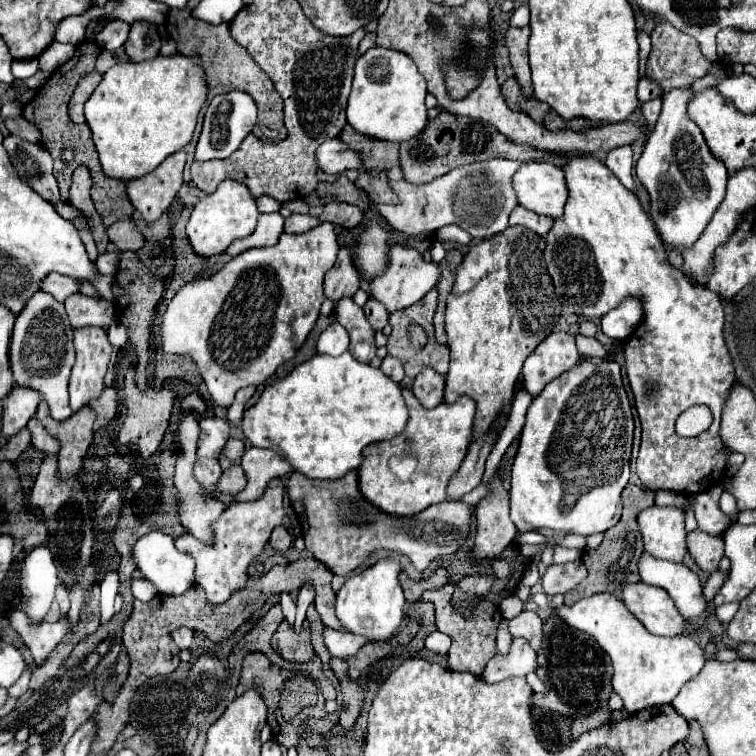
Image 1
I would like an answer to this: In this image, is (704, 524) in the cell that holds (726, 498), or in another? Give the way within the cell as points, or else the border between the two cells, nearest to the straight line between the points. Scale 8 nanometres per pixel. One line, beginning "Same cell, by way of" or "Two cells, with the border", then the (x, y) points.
Two cells, with the border (721, 490), (719, 506), (721, 507), (721, 510), (725, 512), (725, 514), (728, 514), (733, 517)

